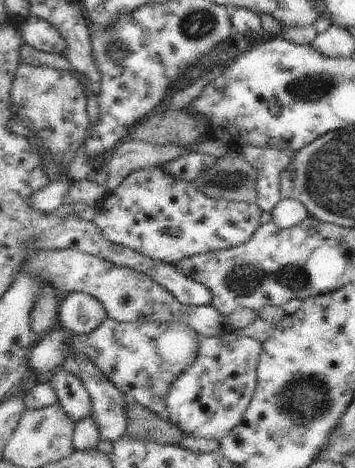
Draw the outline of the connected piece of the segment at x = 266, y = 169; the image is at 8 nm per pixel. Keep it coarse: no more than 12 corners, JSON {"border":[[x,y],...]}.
{"border":[[247,146],[260,171],[260,198],[272,212],[282,200],[282,175],[299,152]]}

